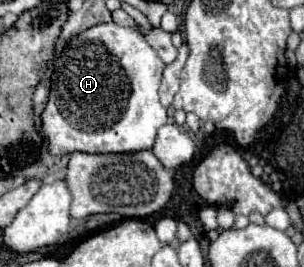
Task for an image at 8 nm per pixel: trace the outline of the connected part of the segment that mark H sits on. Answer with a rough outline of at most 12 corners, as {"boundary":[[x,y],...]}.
{"boundary":[[133,28],[55,62],[49,152],[151,150],[165,64]]}

